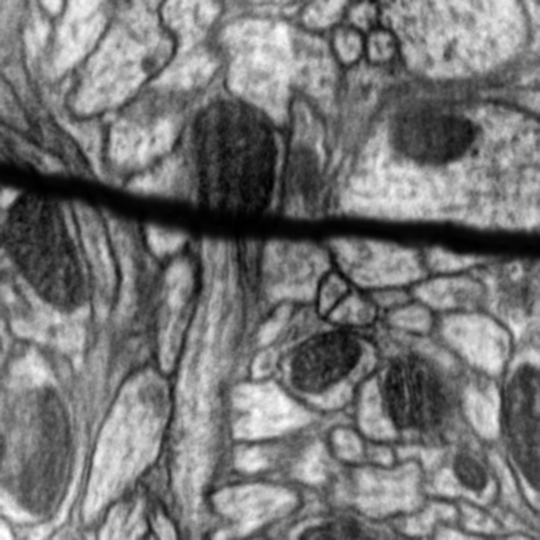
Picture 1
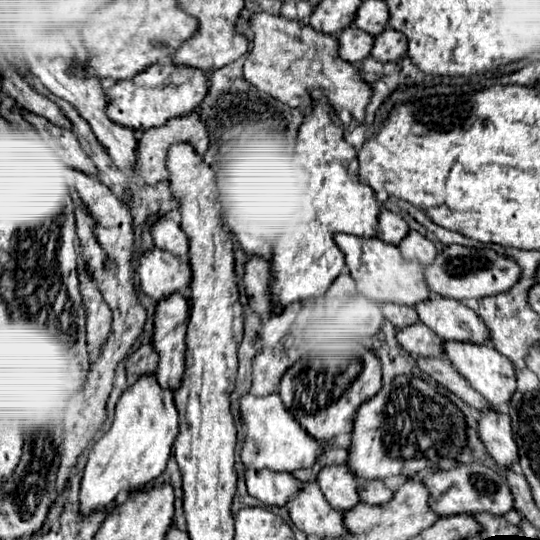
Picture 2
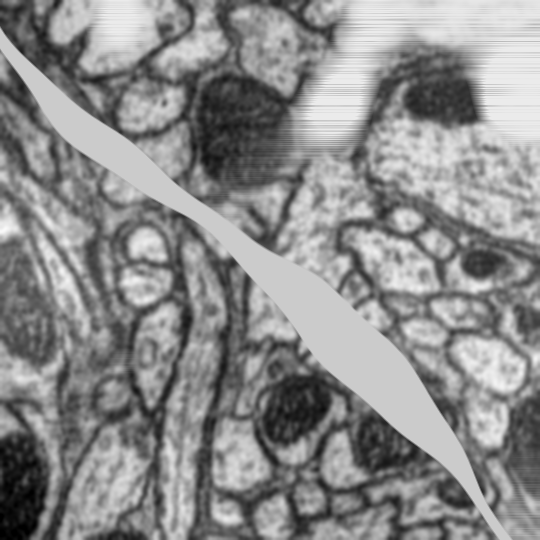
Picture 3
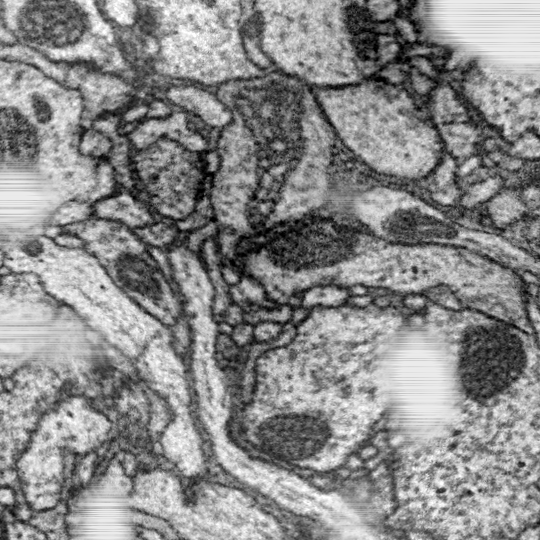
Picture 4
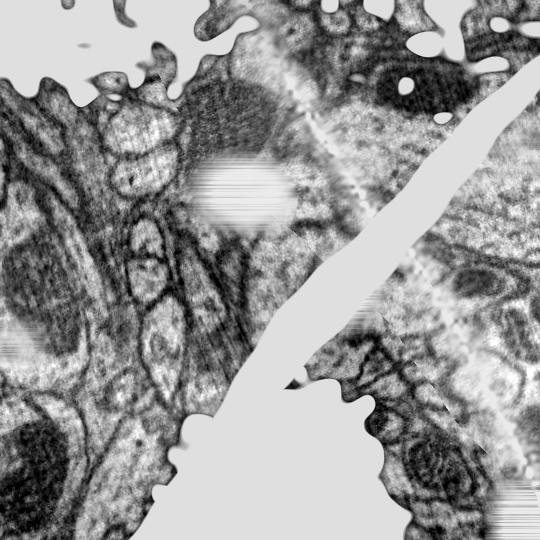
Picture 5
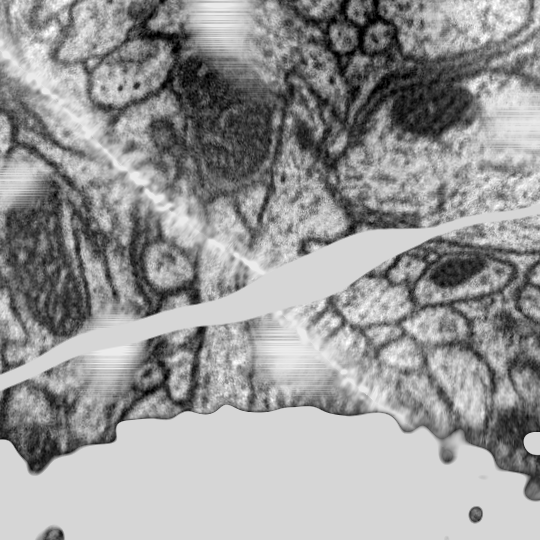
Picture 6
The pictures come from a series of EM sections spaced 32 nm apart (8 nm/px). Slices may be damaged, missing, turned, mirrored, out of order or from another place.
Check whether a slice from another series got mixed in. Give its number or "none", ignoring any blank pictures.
4

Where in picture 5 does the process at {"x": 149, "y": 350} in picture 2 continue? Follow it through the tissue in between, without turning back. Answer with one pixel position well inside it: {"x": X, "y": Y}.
{"x": 124, "y": 392}

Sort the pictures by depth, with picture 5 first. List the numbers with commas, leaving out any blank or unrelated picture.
5, 3, 1, 6, 2

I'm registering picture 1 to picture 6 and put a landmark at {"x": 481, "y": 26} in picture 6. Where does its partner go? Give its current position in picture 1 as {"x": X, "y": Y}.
{"x": 482, "y": 57}

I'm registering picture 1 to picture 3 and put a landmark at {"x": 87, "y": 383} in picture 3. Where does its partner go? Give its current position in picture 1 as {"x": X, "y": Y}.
{"x": 110, "y": 334}

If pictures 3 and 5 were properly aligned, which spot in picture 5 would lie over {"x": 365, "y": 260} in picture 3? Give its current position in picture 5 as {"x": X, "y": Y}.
{"x": 389, "y": 337}

